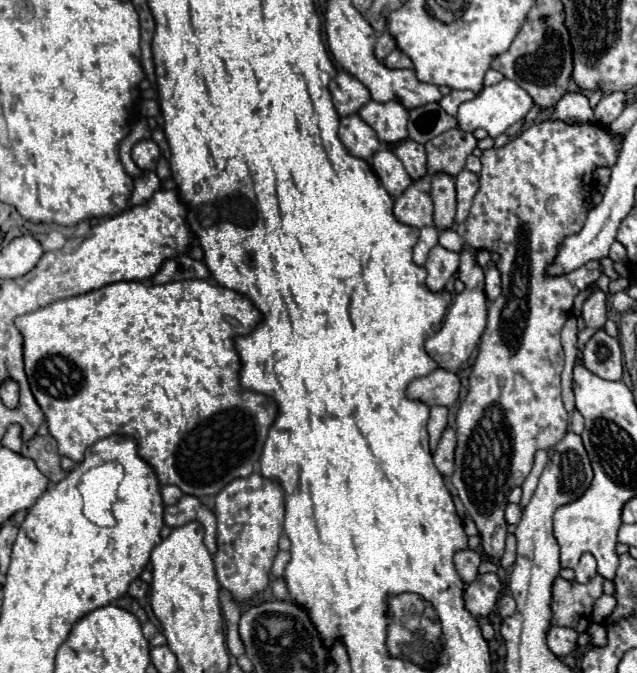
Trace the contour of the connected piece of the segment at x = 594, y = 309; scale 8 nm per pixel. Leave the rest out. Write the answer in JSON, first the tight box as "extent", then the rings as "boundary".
{"extent":[578,292,606,360],"boundary":[[[594,292],[582,308],[582,318],[586,322],[586,328],[578,334],[578,358],[582,360],[582,348],[586,342],[604,326],[606,322],[606,296],[604,292]]]}

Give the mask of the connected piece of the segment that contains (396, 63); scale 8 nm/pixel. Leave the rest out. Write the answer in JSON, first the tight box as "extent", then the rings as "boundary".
{"extent":[384,50,412,70],"boundary":[[[394,50],[384,58],[384,66],[390,70],[402,70],[402,68],[412,68],[412,62],[400,50]]]}

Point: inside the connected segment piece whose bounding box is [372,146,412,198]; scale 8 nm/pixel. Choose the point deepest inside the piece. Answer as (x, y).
(388, 168)

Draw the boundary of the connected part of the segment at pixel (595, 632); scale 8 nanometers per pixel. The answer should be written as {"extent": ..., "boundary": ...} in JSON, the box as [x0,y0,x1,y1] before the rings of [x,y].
{"extent":[586,622,606,646],"boundary":[[[592,622],[592,624],[590,624],[590,628],[588,628],[586,632],[588,632],[588,636],[592,638],[592,644],[594,644],[594,646],[596,646],[596,644],[604,644],[606,636],[604,636],[604,626],[602,626],[602,624]]]}

